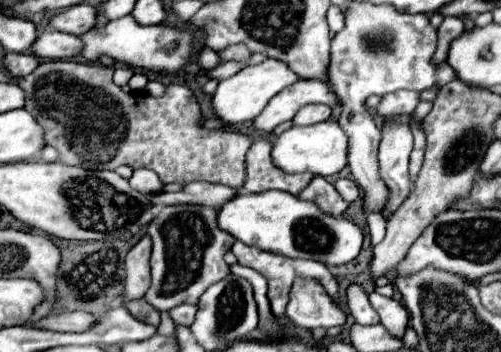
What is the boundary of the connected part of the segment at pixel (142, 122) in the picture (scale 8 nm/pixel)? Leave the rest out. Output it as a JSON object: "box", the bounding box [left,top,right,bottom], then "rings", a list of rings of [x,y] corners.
{"box":[28,60,252,188],"rings":[[[46,60],[28,76],[28,92],[36,88],[34,94],[28,94],[28,110],[44,114],[32,114],[46,132],[46,144],[54,146],[60,152],[60,162],[82,166],[88,170],[116,170],[120,164],[136,168],[154,170],[164,184],[188,184],[192,180],[206,180],[228,184],[232,188],[242,188],[246,152],[252,144],[252,138],[230,132],[230,130],[204,130],[200,128],[200,106],[190,92],[190,88],[180,84],[170,84],[166,94],[152,98],[146,92],[122,92],[120,86],[112,82],[114,68],[102,66],[100,62],[74,62],[74,60]]]}

